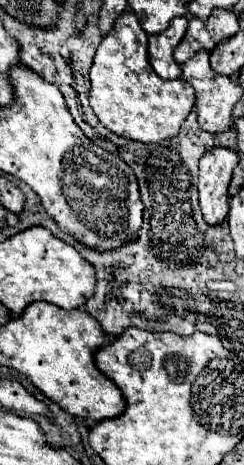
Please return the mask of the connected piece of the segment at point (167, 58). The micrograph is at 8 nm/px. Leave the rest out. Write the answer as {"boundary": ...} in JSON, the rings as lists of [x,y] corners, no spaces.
{"boundary":[[[176,17],[170,27],[158,35],[148,37],[148,55],[150,55],[150,65],[162,79],[176,79],[180,77],[180,65],[176,65],[172,51],[174,47],[182,41],[184,33],[188,27],[186,17]]]}

